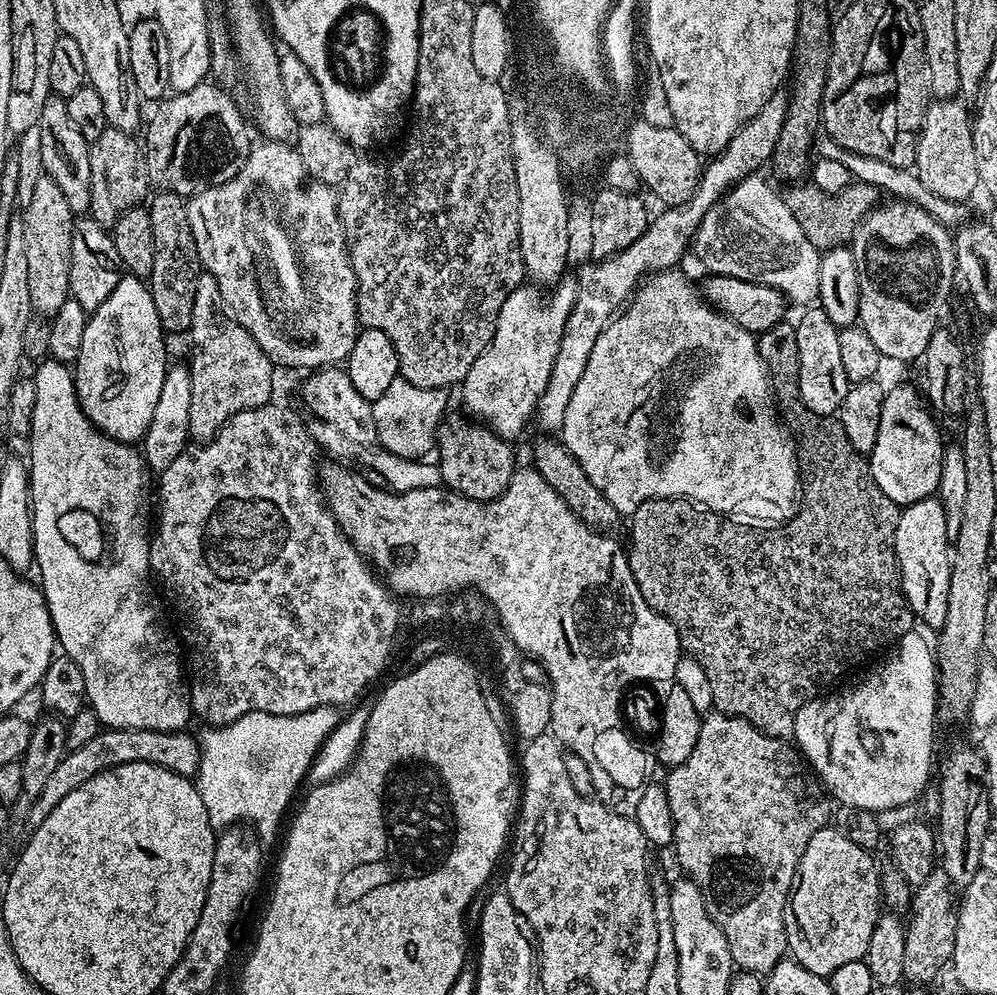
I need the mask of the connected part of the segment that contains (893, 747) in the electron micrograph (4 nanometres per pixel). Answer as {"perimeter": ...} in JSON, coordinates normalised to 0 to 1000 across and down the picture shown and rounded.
{"perimeter":[[[916,633],[904,639],[890,656],[892,659],[880,669],[879,675],[869,676],[864,687],[840,699],[827,698],[810,704],[804,714],[800,714],[797,751],[822,787],[844,809],[865,811],[882,818],[891,812],[915,808],[918,800],[930,790],[931,779],[934,776],[936,779],[935,739],[941,729],[941,680],[936,648],[921,635]]]}

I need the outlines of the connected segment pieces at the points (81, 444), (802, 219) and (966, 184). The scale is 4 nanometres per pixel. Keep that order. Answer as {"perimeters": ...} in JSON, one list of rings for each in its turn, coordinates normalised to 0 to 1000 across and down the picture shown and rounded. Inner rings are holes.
{"perimeters":[[[[51,360],[45,361],[34,374],[36,395],[34,396],[34,416],[32,417],[32,462],[30,461],[30,477],[32,480],[32,532],[34,533],[35,570],[40,570],[39,590],[44,596],[44,603],[48,606],[48,616],[52,622],[52,632],[56,634],[56,642],[62,655],[70,660],[82,673],[85,682],[87,707],[91,715],[95,716],[104,732],[137,732],[138,734],[162,734],[163,736],[180,736],[188,733],[189,723],[194,723],[191,691],[187,686],[187,675],[181,672],[183,667],[183,651],[178,640],[164,632],[152,603],[148,600],[148,549],[150,546],[150,527],[144,524],[144,486],[140,481],[146,475],[146,467],[141,455],[135,449],[123,446],[121,442],[110,440],[100,431],[95,430],[86,420],[82,408],[76,399],[76,383],[67,365]],[[72,414],[76,414],[76,422],[80,422],[80,442],[68,442],[72,438]]],[[[794,183],[789,188],[784,196],[788,207],[792,207],[792,215],[796,215],[800,227],[804,227],[804,235],[808,235],[811,243],[823,251],[850,246],[863,220],[881,203],[881,190],[876,185],[856,183],[841,195],[828,195],[828,191],[820,191],[820,187],[812,183]]],[[[939,98],[934,102],[928,111],[927,122],[924,123],[919,143],[919,162],[917,176],[926,183],[937,195],[941,195],[950,201],[970,202],[971,196],[978,189],[984,188],[983,176],[981,175],[981,159],[977,159],[977,139],[975,138],[975,121],[973,120],[973,109],[962,105],[959,98]]]]}

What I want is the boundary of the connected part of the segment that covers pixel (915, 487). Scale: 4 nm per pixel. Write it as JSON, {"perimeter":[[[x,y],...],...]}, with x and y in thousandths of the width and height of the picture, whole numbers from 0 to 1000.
{"perimeter":[[[899,386],[888,393],[885,424],[881,424],[881,444],[877,444],[877,452],[873,456],[877,484],[881,484],[881,488],[885,488],[885,496],[889,496],[889,501],[893,501],[901,509],[910,509],[936,497],[940,493],[945,477],[949,443],[943,439],[943,430],[939,427],[938,420],[934,418],[936,415],[929,409],[928,399],[920,394],[911,386]]]}

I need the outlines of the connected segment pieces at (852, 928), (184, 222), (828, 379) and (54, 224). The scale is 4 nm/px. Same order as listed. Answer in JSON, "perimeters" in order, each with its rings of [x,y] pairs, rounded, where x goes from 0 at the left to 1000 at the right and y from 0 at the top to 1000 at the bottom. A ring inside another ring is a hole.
{"perimeters":[[[[838,830],[820,834],[820,838],[812,842],[812,850],[808,850],[798,872],[798,887],[794,890],[792,915],[786,918],[790,957],[793,964],[808,975],[829,983],[834,977],[841,975],[841,971],[867,964],[873,939],[877,939],[877,931],[885,916],[884,873],[879,872],[879,864],[875,860],[877,859],[874,855],[857,849],[849,842],[849,838]]],[[[160,191],[151,198],[147,210],[150,231],[154,235],[154,263],[146,284],[152,291],[154,312],[158,312],[158,320],[165,331],[188,331],[193,325],[195,291],[203,272],[195,231],[191,231],[189,206],[181,194]]],[[[810,308],[805,311],[802,322],[797,323],[798,339],[800,340],[800,368],[802,369],[802,399],[812,412],[816,412],[825,418],[832,418],[842,415],[845,404],[852,392],[849,372],[845,368],[845,352],[841,348],[841,336],[843,331],[832,320],[828,320],[828,312],[821,308]]],[[[42,176],[34,186],[34,199],[22,211],[26,231],[26,264],[30,278],[30,304],[40,316],[55,316],[70,299],[70,243],[74,215],[66,198],[50,178]]]]}

